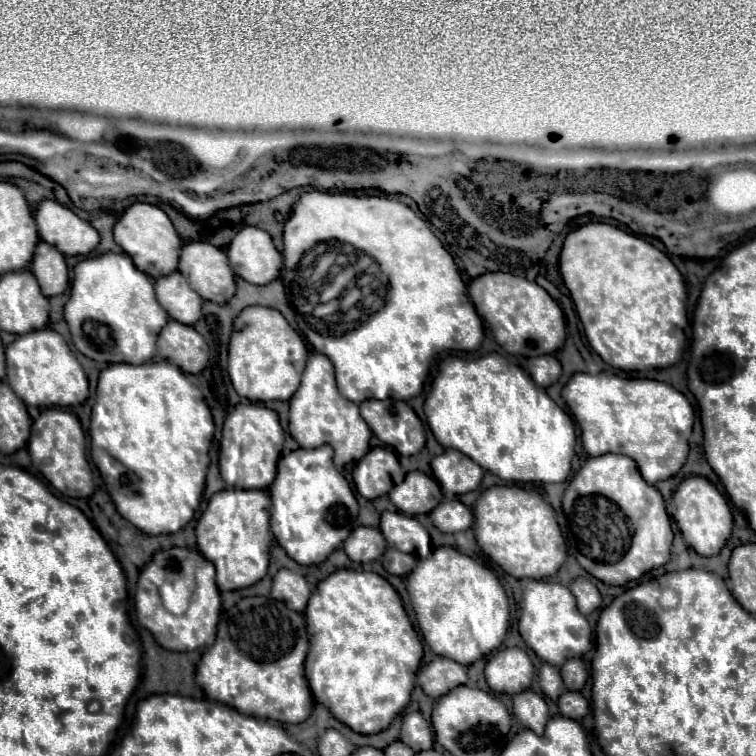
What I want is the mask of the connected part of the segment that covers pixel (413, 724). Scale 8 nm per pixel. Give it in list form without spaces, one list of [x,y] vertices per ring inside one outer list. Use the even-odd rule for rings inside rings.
[[[420,711],[406,713],[402,719],[402,733],[400,741],[410,745],[414,751],[426,751],[432,747],[432,727],[422,717]]]

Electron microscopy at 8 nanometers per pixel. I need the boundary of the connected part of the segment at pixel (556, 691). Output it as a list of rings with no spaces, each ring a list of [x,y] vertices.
[[[542,663],[542,667],[540,667],[540,689],[544,691],[544,695],[548,695],[554,701],[566,691],[562,677],[560,677],[560,669],[556,665]]]

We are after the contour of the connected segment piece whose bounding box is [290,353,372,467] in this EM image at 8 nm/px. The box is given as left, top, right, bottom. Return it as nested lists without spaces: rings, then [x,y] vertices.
[[[312,353],[298,391],[290,399],[290,435],[300,447],[312,449],[328,443],[334,449],[334,465],[344,467],[350,461],[360,461],[370,449],[370,427],[358,413],[358,405],[340,397],[334,379],[334,367],[322,353]]]

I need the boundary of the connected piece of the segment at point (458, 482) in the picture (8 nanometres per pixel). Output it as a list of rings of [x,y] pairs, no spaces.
[[[446,449],[432,459],[432,473],[446,493],[462,495],[474,491],[484,475],[484,469],[456,449]]]

